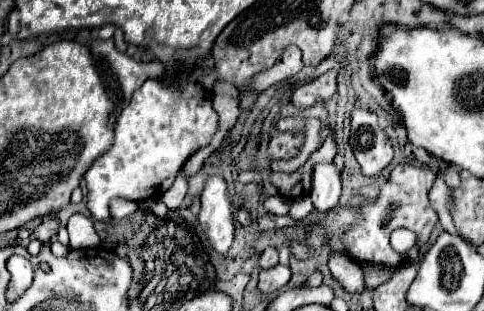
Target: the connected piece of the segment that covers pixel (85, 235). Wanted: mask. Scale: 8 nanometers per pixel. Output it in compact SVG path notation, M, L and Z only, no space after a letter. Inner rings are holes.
M73 215L67 223L67 231L71 249L87 249L99 245L99 235L95 233L91 219L85 215Z

